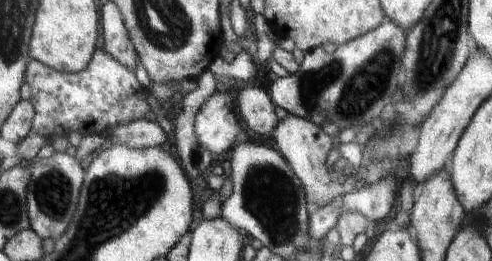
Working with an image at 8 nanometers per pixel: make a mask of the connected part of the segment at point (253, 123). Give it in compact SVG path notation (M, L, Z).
M246 85L237 92L235 107L238 107L242 122L256 135L271 136L280 124L275 115L273 101L263 89L255 85Z

